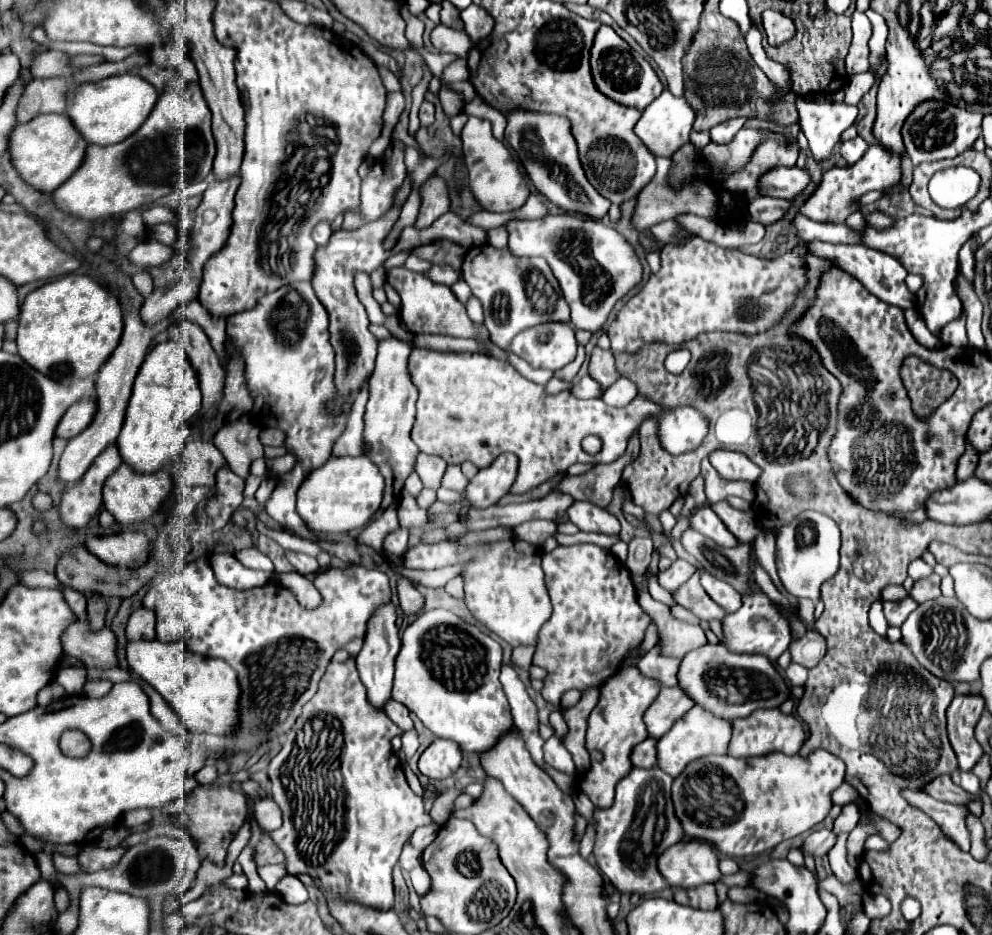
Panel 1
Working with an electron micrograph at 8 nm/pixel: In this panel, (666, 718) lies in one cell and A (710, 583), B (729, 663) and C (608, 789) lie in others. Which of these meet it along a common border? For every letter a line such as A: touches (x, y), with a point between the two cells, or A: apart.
A: apart
B: touches (687, 693)
C: touches (646, 709)

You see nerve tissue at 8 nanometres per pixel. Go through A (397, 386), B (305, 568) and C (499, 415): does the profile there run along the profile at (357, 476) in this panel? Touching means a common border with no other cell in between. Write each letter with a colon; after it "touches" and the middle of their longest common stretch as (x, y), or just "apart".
A: touches (381, 475)
B: apart
C: apart

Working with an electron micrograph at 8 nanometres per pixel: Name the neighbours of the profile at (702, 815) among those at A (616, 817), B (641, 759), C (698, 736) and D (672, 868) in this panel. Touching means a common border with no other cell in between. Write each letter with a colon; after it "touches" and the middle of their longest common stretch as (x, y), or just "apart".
A: touches (674, 809)
B: apart
C: touches (699, 758)
D: touches (707, 841)

